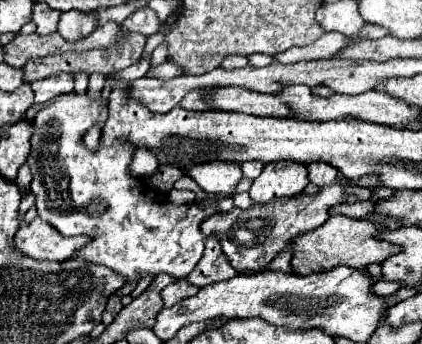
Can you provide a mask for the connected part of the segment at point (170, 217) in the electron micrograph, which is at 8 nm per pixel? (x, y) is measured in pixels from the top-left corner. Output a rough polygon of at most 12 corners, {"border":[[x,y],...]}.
{"border":[[100,97],[32,119],[38,217],[92,241],[74,257],[138,283],[186,277],[214,205],[174,205],[130,173],[134,147],[90,151]]}

